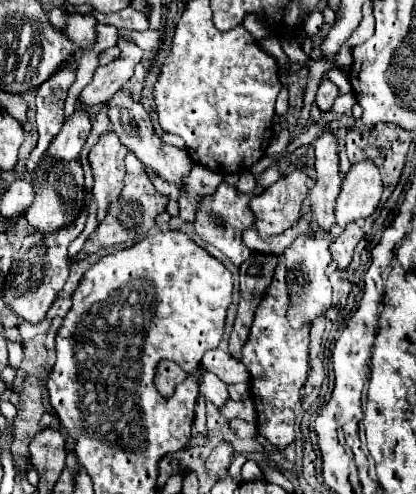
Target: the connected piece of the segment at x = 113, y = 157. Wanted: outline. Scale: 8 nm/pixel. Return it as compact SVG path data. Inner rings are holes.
M106 132L106 136L100 136L100 140L96 142L96 146L90 150L90 164L92 164L92 172L94 172L94 200L98 204L98 214L96 214L96 220L100 224L100 220L106 216L108 212L108 206L112 202L118 200L120 192L122 192L122 180L126 176L124 172L124 156L128 154L128 150L120 144L118 136L114 132Z

